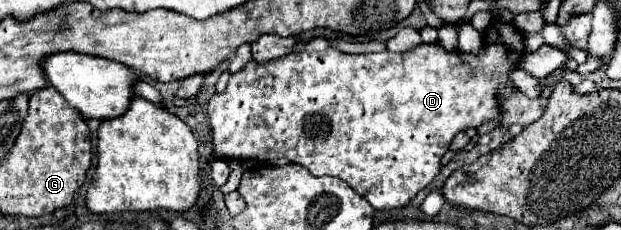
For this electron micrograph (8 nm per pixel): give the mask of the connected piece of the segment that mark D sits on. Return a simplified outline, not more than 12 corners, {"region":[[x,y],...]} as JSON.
{"region":[[525,38],[485,54],[247,62],[207,104],[213,154],[287,158],[375,210],[499,116]]}

